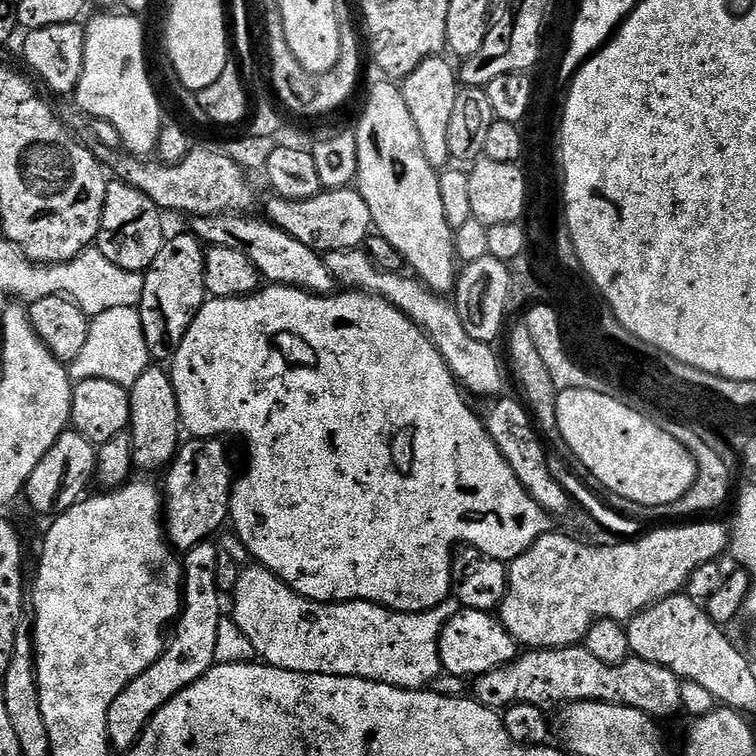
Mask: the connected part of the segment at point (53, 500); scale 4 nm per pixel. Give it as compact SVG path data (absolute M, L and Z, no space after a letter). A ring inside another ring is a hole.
M65 430L46 450L42 462L34 466L34 474L30 474L23 495L47 518L55 518L79 504L82 497L89 491L88 483L93 483L96 474L97 445L87 440L75 430ZM85 491L85 492L84 492ZM84 492L84 493L83 493Z

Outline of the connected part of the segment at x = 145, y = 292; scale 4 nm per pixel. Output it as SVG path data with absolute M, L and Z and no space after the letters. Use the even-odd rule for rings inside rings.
M184 230L181 236L169 235L162 250L158 250L158 258L154 258L154 262L144 273L138 309L146 346L153 361L168 362L178 354L178 346L182 346L182 338L186 338L190 322L194 322L198 310L209 299L205 251L205 245L191 231Z

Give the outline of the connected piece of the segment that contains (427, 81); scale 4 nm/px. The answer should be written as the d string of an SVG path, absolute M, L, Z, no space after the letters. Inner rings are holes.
M438 55L423 60L418 70L414 70L414 74L403 77L402 80L406 106L410 106L410 118L414 118L414 126L418 126L418 138L422 138L422 150L426 150L430 166L437 170L447 169L452 160L450 118L454 115L454 102L458 102L458 94L462 87L454 64L452 68L453 61L444 59L443 55Z

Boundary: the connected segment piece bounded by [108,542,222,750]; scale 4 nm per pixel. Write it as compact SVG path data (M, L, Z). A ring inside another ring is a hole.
M212 542L194 546L183 557L184 591L182 611L162 655L156 659L110 706L108 715L108 738L113 745L127 750L139 740L140 735L152 720L152 716L166 702L175 698L183 688L189 688L198 678L202 678L217 663L215 647L218 639L220 599L222 593L218 586L218 562L221 553L216 552Z

